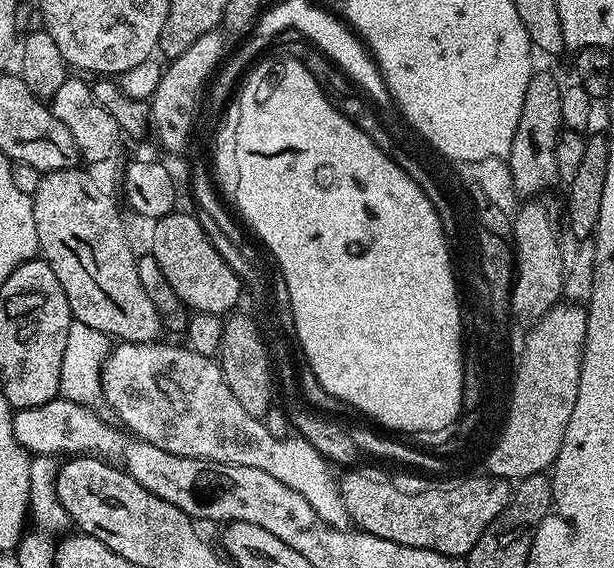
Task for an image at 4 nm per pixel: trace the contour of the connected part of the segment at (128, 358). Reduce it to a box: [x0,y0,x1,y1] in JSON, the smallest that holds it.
[100,341,350,531]

